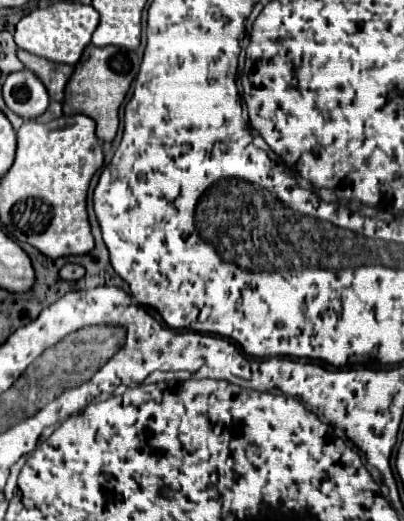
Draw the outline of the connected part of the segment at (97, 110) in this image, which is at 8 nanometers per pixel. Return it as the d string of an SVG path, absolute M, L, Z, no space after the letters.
M88 45L74 67L70 81L64 91L64 115L88 115L96 121L96 137L102 141L112 141L118 131L118 109L130 89L134 75L138 73L140 57L136 51L118 47L94 47Z

